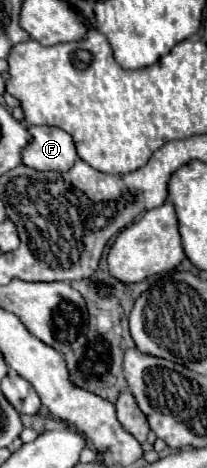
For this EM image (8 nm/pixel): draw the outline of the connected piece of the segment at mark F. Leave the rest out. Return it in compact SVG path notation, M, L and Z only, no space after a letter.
M27 125L31 141L21 151L23 165L37 171L65 171L77 161L77 151L69 133L49 125Z

